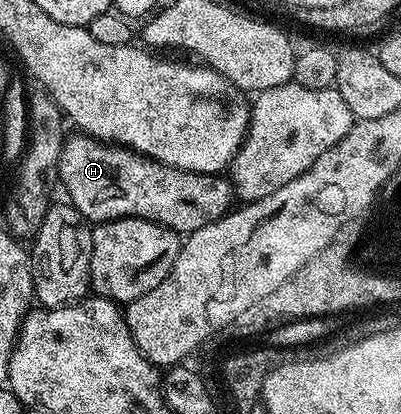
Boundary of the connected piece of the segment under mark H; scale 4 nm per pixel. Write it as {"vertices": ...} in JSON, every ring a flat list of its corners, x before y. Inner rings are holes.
{"vertices":[[77,132,74,138,73,135,66,137,65,147,61,150,61,159,57,162,56,173,59,175,59,182,61,178,66,192,69,193,68,201,93,224,112,222,114,218,145,218,148,222,157,222,167,230,174,230,179,236,188,236,207,224,217,222,224,214,230,213,235,202,233,185,226,177,215,174,193,174,190,170,164,166,146,154,102,142,100,138,90,137,84,132]]}

